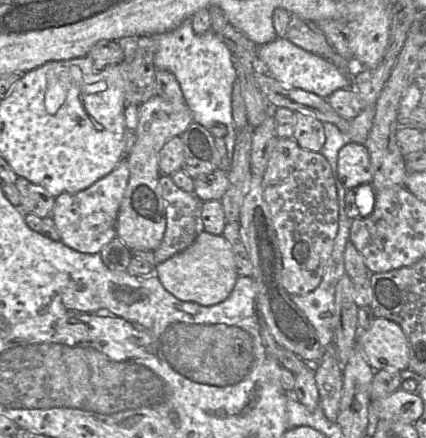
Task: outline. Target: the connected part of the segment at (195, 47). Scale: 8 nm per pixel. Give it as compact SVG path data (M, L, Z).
M192 17L185 19L176 29L152 37L156 44L154 66L175 75L193 122L205 128L218 123L226 126L227 134L224 140L230 168L237 135L231 105L232 89L237 79L233 54L221 36L213 33L211 29L204 34L196 34L192 27Z

